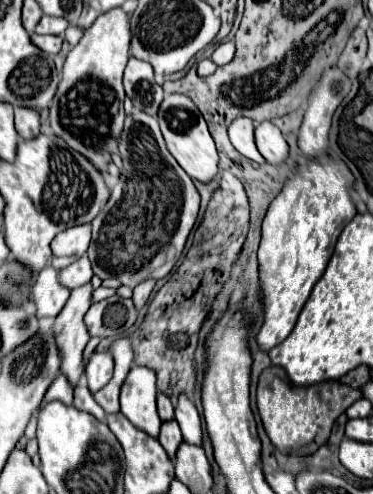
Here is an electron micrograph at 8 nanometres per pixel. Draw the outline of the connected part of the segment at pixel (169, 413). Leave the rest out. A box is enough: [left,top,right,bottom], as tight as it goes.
[157,393,175,421]

